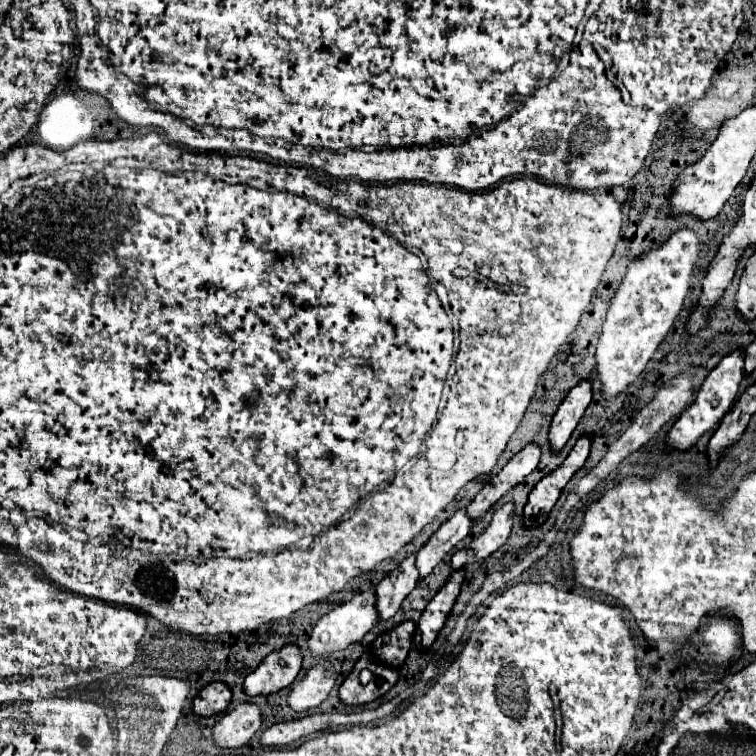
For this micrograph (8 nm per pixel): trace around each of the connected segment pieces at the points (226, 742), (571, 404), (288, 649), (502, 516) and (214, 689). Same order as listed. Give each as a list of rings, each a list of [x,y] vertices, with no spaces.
[[[242,703],[218,717],[212,729],[214,745],[222,749],[240,749],[252,739],[260,725],[262,725],[260,707],[252,703]]]
[[[590,381],[578,383],[564,399],[564,403],[558,407],[550,431],[548,431],[548,445],[552,453],[560,453],[566,441],[570,439],[572,431],[576,429],[580,417],[584,415],[586,407],[592,401],[592,385]]]
[[[286,645],[282,651],[268,655],[256,671],[244,679],[244,693],[248,697],[270,695],[288,687],[300,671],[302,655],[296,645]]]
[[[504,503],[500,509],[496,509],[492,523],[486,527],[486,531],[480,537],[476,537],[470,543],[470,547],[460,549],[452,555],[452,571],[460,571],[468,563],[482,561],[490,557],[494,551],[498,551],[506,543],[512,523],[514,523],[514,505]]]
[[[210,683],[192,701],[192,711],[198,717],[210,717],[216,713],[222,713],[230,703],[230,689],[226,683]]]

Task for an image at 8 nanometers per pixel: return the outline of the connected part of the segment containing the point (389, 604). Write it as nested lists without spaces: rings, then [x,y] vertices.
[[[410,555],[376,587],[378,621],[392,619],[398,613],[402,601],[416,587],[416,583],[418,583],[418,571],[414,567],[414,555]]]

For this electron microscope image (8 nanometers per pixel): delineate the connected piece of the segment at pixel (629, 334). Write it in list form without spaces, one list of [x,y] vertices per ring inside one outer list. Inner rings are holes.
[[[680,229],[662,247],[634,259],[628,267],[628,273],[610,303],[596,349],[596,375],[602,383],[600,393],[606,401],[622,395],[638,379],[662,339],[672,329],[688,293],[690,275],[698,253],[700,243],[696,233]]]

